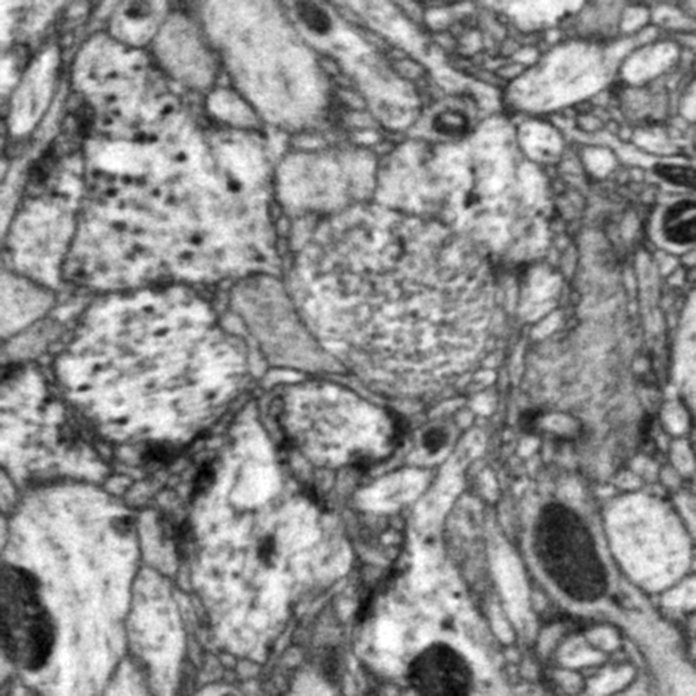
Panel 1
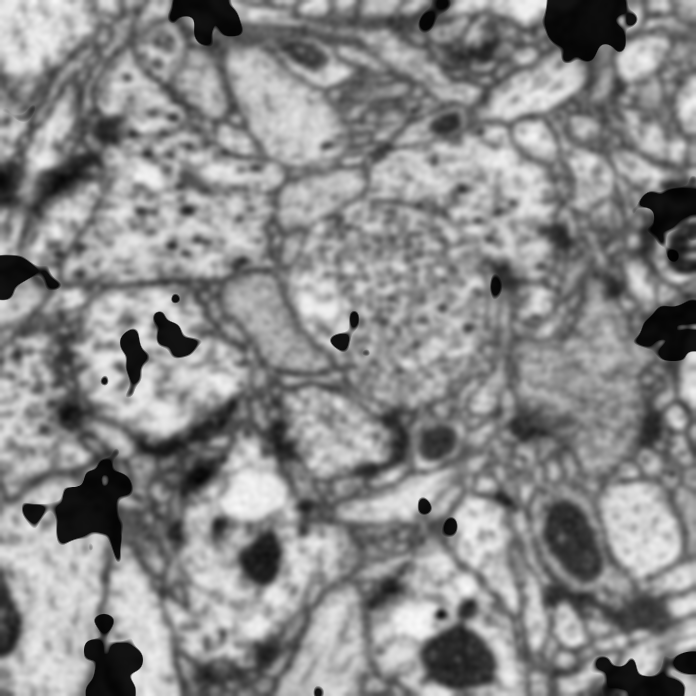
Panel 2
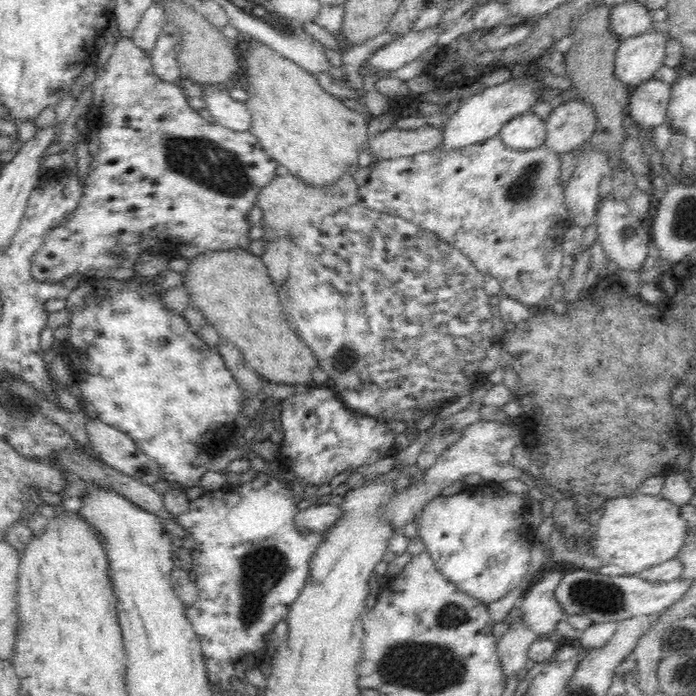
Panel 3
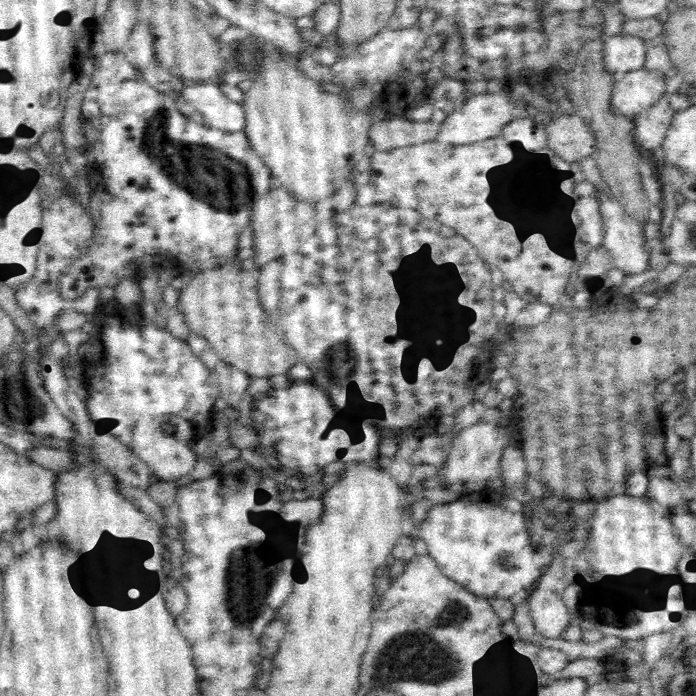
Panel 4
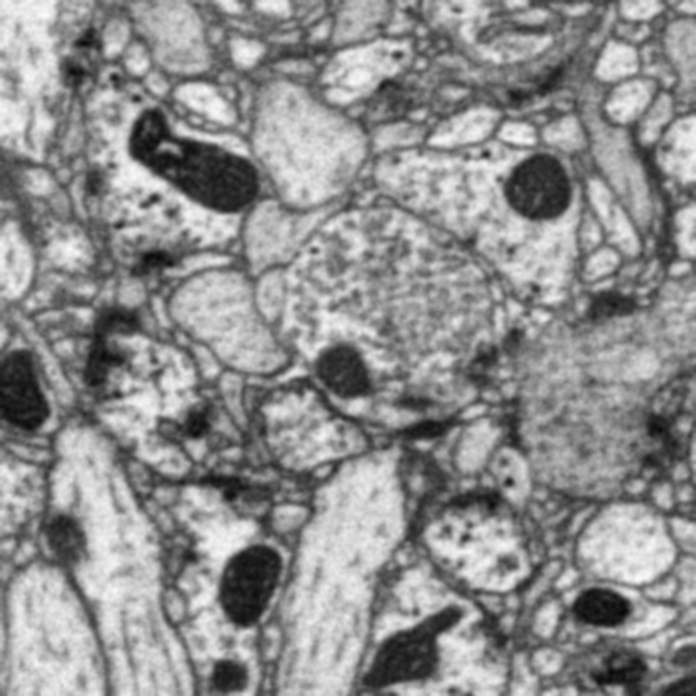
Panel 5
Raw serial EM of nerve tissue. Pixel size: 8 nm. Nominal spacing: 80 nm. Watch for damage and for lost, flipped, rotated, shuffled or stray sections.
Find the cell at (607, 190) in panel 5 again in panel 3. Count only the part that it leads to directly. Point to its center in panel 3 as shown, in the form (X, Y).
(626, 239)

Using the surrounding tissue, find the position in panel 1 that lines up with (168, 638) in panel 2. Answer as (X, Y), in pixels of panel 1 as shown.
(185, 640)

